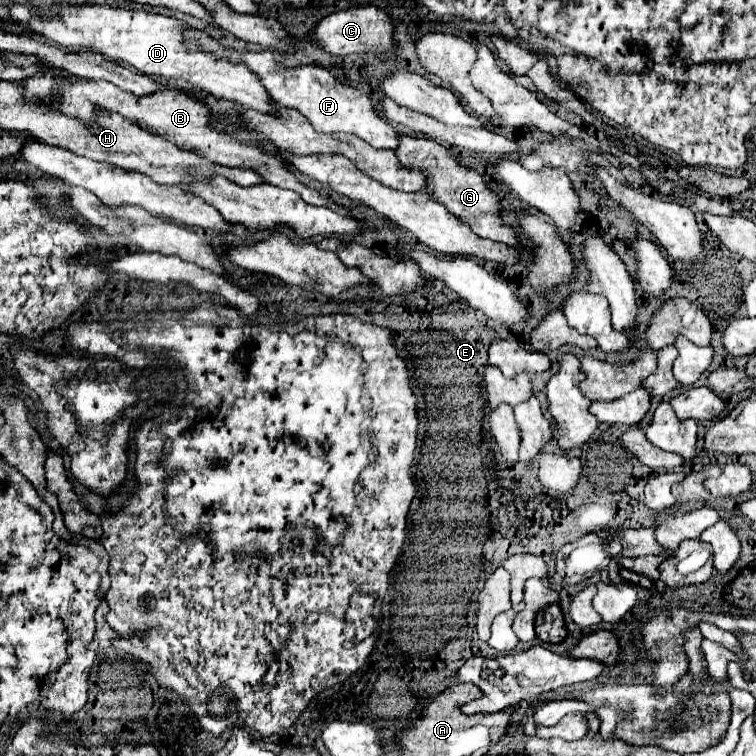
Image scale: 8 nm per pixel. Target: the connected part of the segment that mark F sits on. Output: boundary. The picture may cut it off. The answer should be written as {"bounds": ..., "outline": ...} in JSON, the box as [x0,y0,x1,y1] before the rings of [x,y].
{"bounds":[187,27,399,149],"outline":[[[187,27],[187,39],[191,49],[201,47],[205,51],[211,51],[219,57],[227,57],[231,63],[245,63],[251,71],[255,71],[263,85],[267,87],[267,91],[271,93],[271,97],[281,103],[283,107],[289,109],[297,109],[301,115],[305,115],[309,119],[309,123],[315,127],[315,131],[319,133],[351,133],[361,137],[363,141],[367,141],[371,147],[377,149],[397,149],[399,147],[399,133],[385,121],[379,117],[379,113],[375,111],[371,99],[353,89],[343,85],[331,71],[317,67],[317,65],[305,65],[305,67],[297,67],[297,69],[283,69],[279,63],[273,61],[273,53],[271,51],[233,51],[227,49],[223,45],[219,45],[215,39],[207,37],[207,33],[197,31],[197,29],[189,29]]]}

